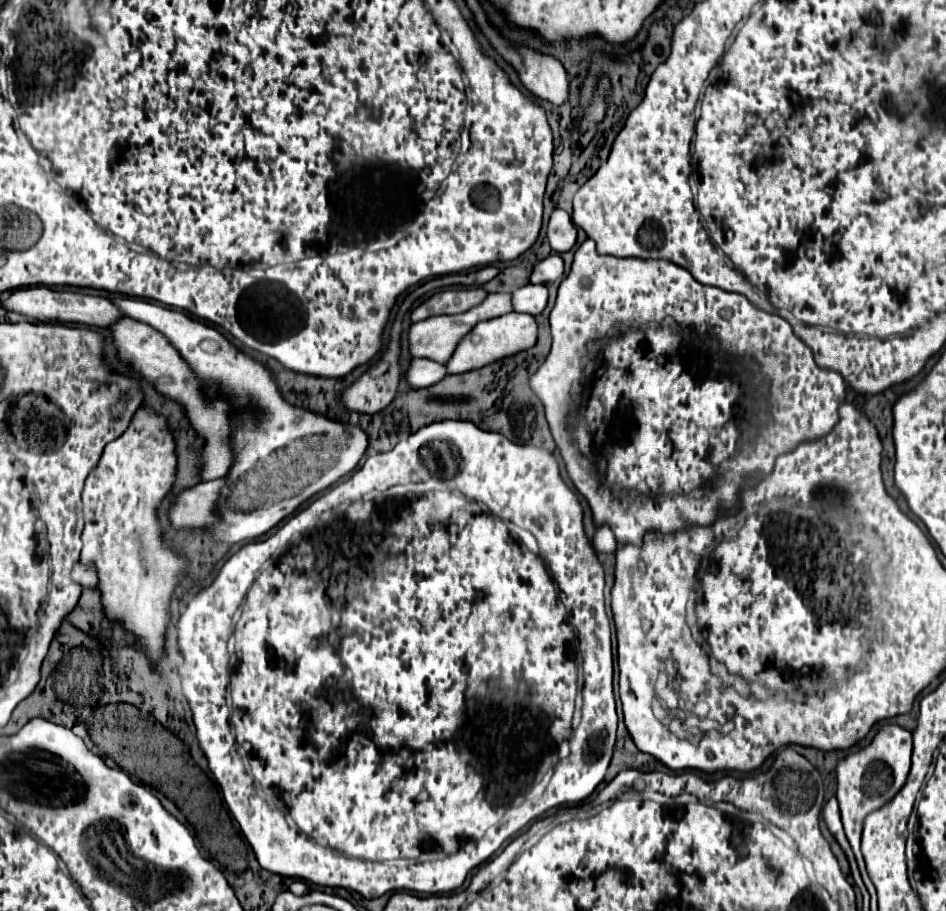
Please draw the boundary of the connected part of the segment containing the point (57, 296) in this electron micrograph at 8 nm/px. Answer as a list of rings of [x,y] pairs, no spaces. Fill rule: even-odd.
[[[29,287],[29,289],[13,291],[13,295],[3,303],[3,307],[29,315],[43,323],[79,323],[79,325],[101,327],[101,329],[111,327],[123,317],[123,313],[105,297],[83,295],[83,293],[73,293],[73,291],[53,291],[47,287]]]

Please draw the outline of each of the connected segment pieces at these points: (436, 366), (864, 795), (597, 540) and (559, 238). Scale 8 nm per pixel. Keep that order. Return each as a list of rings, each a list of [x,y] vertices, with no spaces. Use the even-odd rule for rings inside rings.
[[[413,359],[407,371],[407,381],[413,387],[431,387],[447,375],[447,367],[431,359]]]
[[[885,723],[879,733],[875,735],[873,743],[857,753],[851,753],[847,755],[839,765],[837,765],[837,801],[839,801],[839,807],[841,807],[841,817],[843,817],[843,827],[845,827],[845,835],[853,847],[853,853],[857,857],[857,863],[859,863],[859,871],[863,875],[863,881],[867,885],[869,879],[867,879],[867,871],[865,871],[865,863],[863,863],[863,855],[861,855],[861,849],[859,849],[859,843],[861,843],[861,831],[863,831],[863,821],[869,813],[881,809],[885,803],[889,803],[899,791],[901,787],[905,785],[907,781],[907,775],[909,775],[909,769],[911,769],[911,733],[899,725],[891,725],[891,723]]]
[[[609,525],[597,527],[595,537],[593,537],[593,547],[597,551],[601,551],[601,553],[615,553],[617,541],[615,541],[615,535],[613,535],[613,531],[611,531]]]
[[[563,209],[553,211],[549,219],[549,227],[547,227],[547,239],[557,253],[565,253],[575,245],[577,227],[573,225],[569,213],[565,213]]]

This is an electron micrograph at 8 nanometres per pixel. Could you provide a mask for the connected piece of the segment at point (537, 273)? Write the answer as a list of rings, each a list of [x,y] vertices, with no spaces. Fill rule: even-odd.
[[[555,253],[535,265],[535,269],[531,273],[531,283],[549,285],[549,283],[557,281],[561,275],[563,275],[563,259]]]

